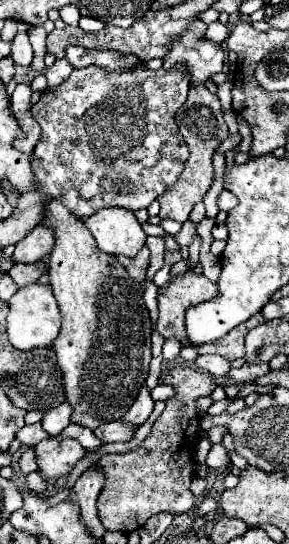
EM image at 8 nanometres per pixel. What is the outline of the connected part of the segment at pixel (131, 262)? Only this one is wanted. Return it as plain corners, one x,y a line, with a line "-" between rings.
143,247
137,257
133,259
127,259
125,255
119,255
117,257
121,265
125,265
125,269
129,271
129,275
137,281
137,283
143,283
147,279
147,267
149,267
149,249

